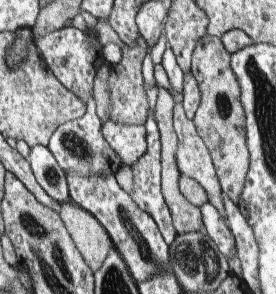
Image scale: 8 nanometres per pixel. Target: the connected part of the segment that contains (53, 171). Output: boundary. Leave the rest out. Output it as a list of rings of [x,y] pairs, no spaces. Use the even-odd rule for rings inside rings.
[[[38,145],[31,148],[27,160],[35,176],[47,193],[60,204],[70,201],[67,176],[48,147]]]

